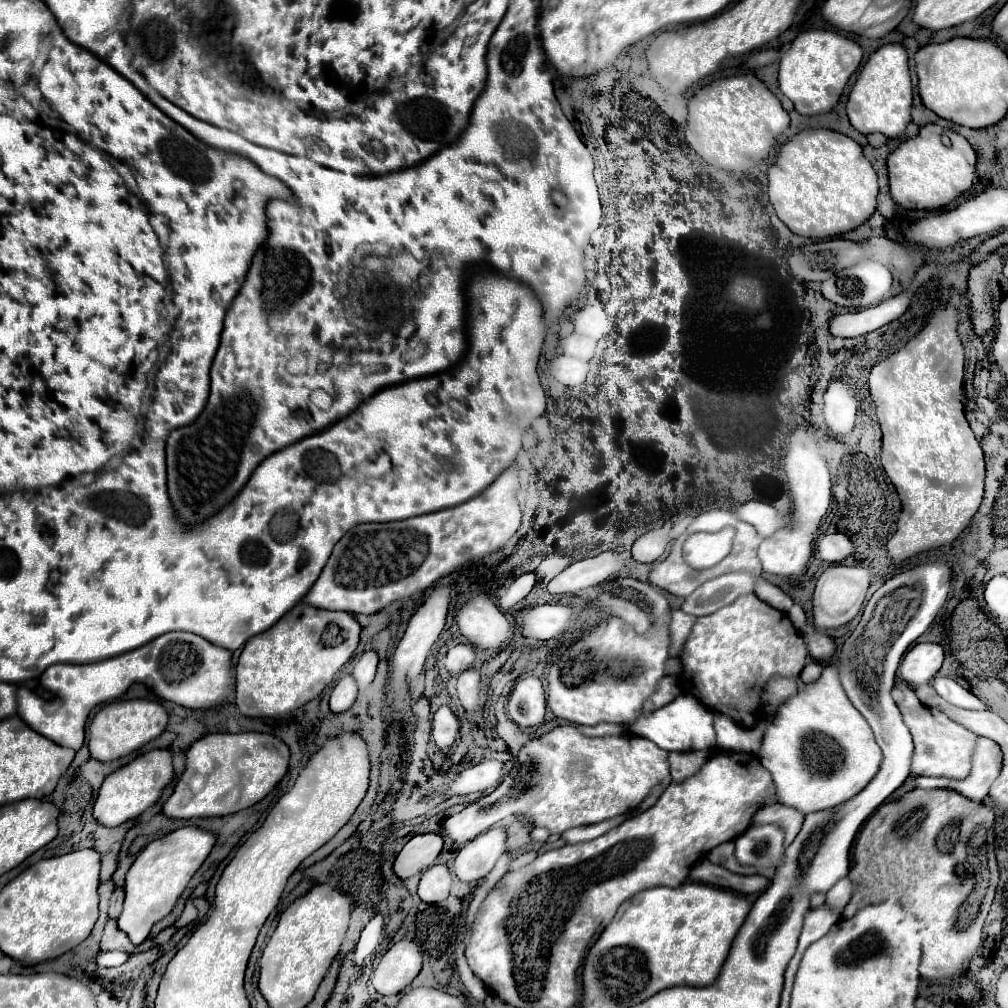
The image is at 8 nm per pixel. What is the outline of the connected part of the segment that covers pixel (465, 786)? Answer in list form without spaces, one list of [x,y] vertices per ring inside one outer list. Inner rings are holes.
[[[482,761],[474,767],[470,767],[466,771],[466,777],[462,777],[462,773],[456,777],[456,781],[444,791],[446,799],[454,797],[454,795],[468,795],[474,791],[484,791],[492,785],[496,785],[502,777],[502,767],[504,763],[500,761]],[[460,779],[460,783],[458,783]]]

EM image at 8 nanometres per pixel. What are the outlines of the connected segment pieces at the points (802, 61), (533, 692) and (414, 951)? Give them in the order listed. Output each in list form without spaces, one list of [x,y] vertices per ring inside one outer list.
[[[810,29],[796,35],[796,39],[790,43],[790,49],[778,53],[778,83],[782,93],[794,103],[794,109],[800,115],[828,113],[838,103],[860,61],[862,49],[852,39],[830,29]]]
[[[524,677],[514,685],[508,697],[508,715],[518,727],[534,727],[544,723],[544,687],[538,677]]]
[[[398,941],[384,953],[374,975],[372,985],[380,995],[396,995],[412,983],[420,973],[422,953],[414,941]]]

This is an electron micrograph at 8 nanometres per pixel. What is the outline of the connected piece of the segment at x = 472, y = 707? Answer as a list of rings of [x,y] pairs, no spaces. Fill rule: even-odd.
[[[468,669],[458,677],[458,699],[462,703],[462,707],[466,709],[466,713],[474,713],[478,711],[482,697],[480,697],[480,673],[478,669]]]

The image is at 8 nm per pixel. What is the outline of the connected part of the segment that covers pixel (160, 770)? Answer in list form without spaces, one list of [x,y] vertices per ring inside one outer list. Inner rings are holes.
[[[152,749],[148,753],[138,755],[134,761],[104,779],[98,791],[98,799],[94,803],[94,819],[104,827],[118,827],[130,819],[136,819],[160,799],[162,789],[172,781],[172,777],[174,767],[170,749]]]

